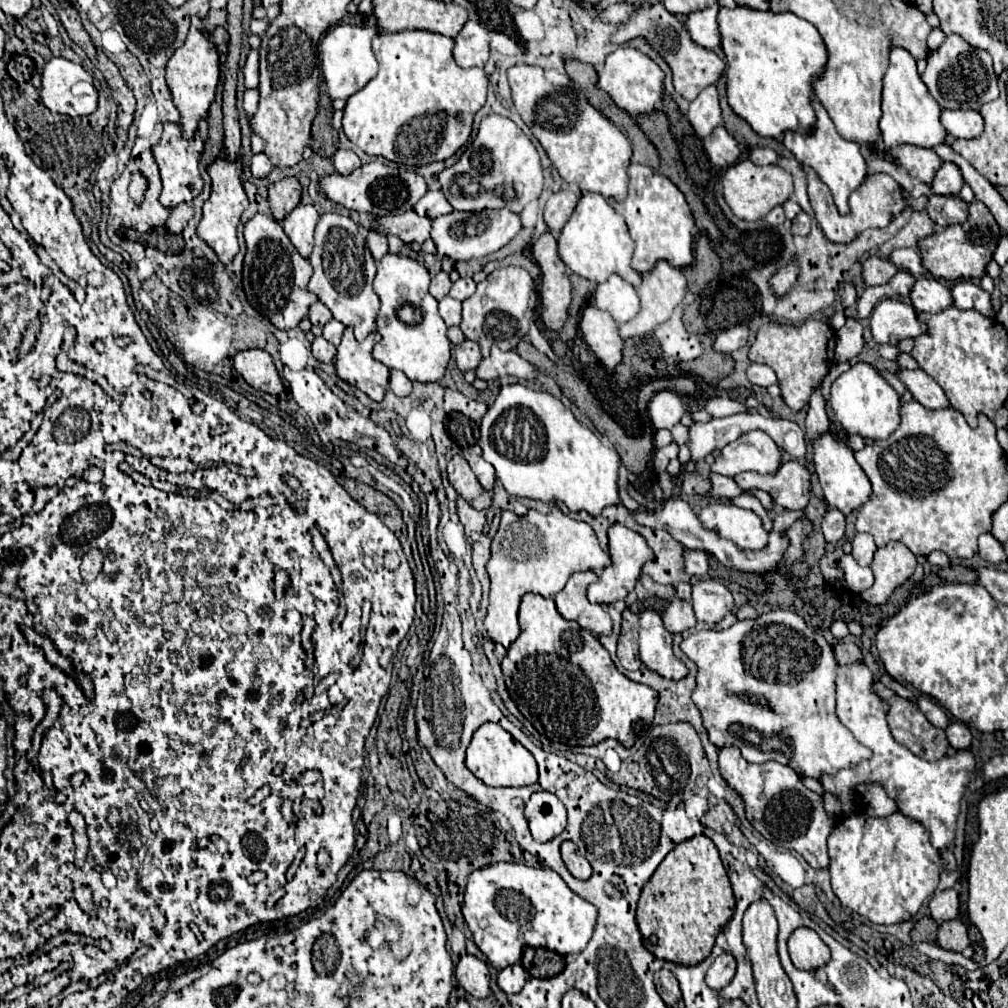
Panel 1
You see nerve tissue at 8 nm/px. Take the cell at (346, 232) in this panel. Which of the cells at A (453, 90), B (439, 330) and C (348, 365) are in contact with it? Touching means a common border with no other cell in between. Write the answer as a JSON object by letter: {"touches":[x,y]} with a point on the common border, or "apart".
{"A":"apart","B":{"touches":[377,295]},"C":{"touches":[356,337]}}

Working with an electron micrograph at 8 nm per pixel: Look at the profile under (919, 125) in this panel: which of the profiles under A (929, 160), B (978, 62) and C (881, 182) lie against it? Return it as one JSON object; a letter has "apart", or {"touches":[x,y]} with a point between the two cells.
{"A":{"touches":[911,144]},"B":{"touches":[930,93]},"C":"apart"}

